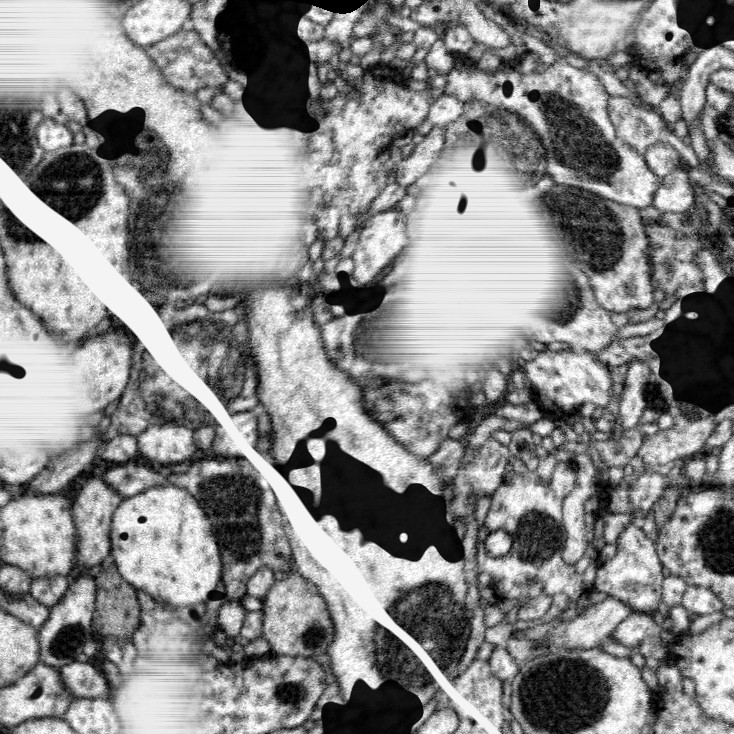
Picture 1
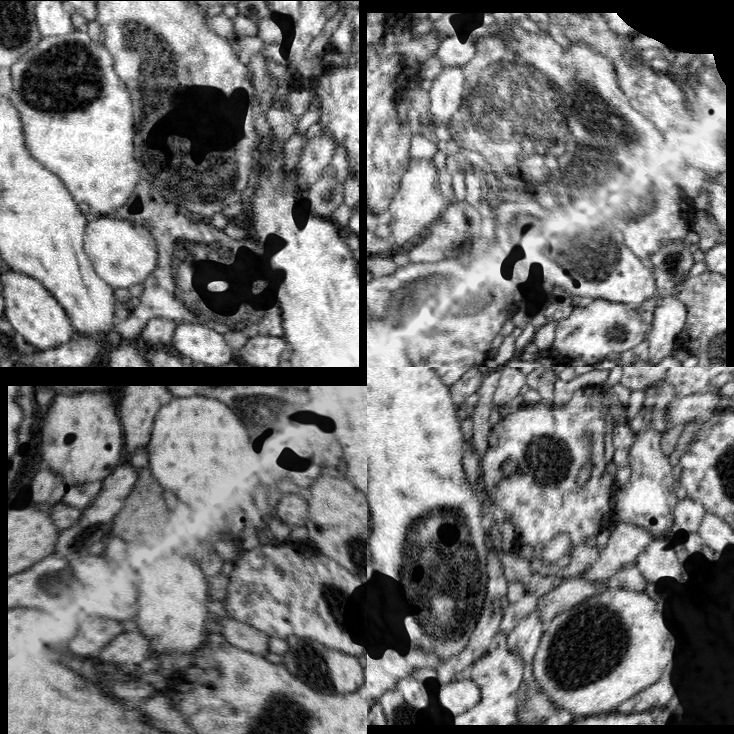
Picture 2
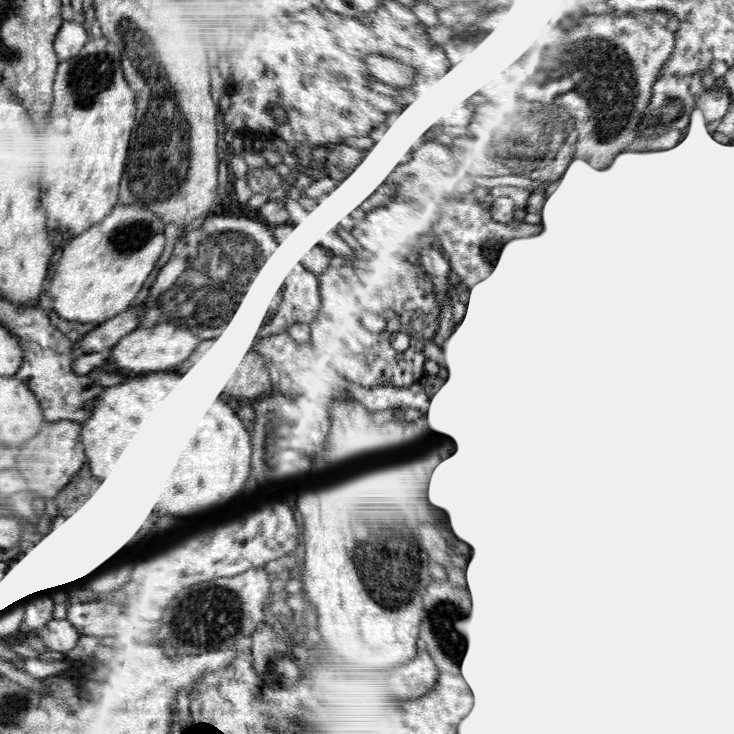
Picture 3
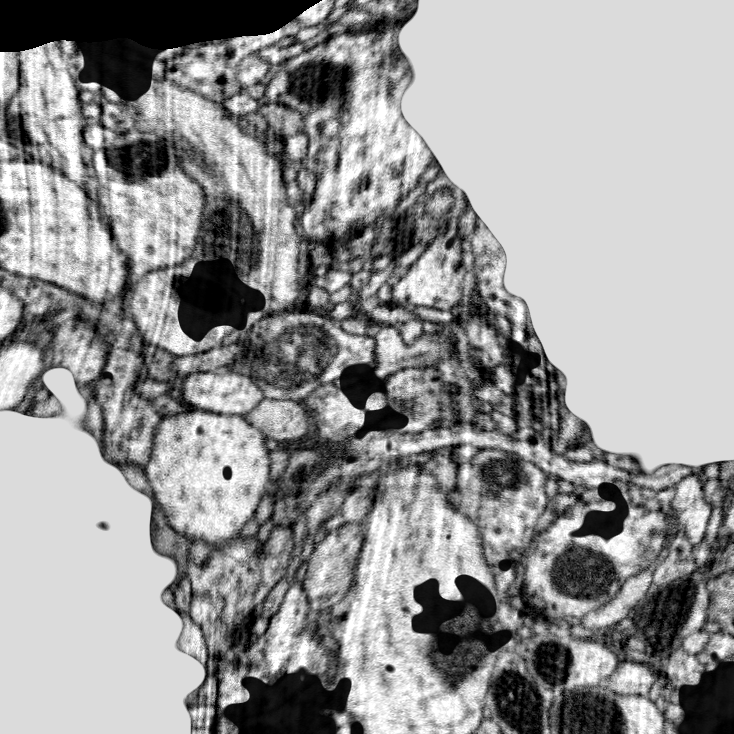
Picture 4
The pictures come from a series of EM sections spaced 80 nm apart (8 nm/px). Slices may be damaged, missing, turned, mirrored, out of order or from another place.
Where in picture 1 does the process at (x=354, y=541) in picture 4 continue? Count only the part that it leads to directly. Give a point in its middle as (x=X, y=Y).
(x=295, y=621)

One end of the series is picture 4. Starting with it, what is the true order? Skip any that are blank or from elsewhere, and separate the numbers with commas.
4, 3, 1, 2

